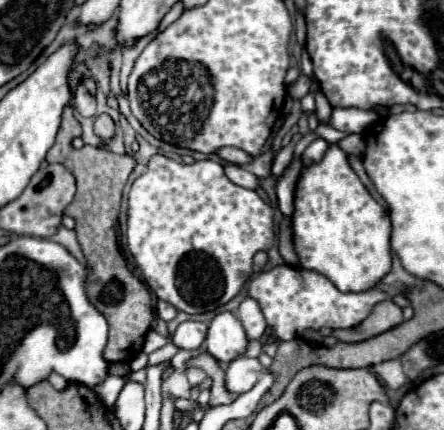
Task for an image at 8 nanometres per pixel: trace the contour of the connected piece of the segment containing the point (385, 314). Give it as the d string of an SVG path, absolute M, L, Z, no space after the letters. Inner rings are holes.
M388 299L388 301L378 303L372 309L372 313L358 327L336 329L332 335L338 341L344 341L344 343L360 343L360 341L366 341L366 339L370 339L374 335L380 335L380 333L400 325L402 321L404 321L402 319L402 309Z

